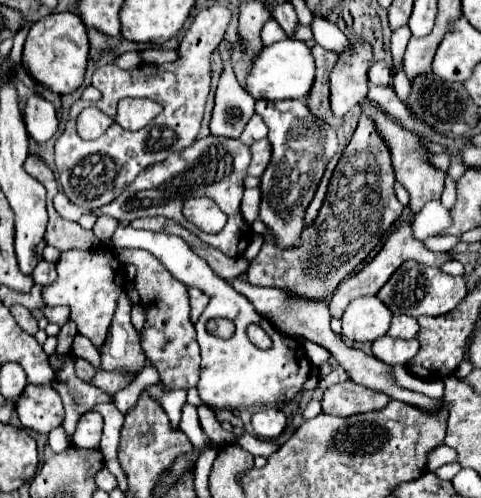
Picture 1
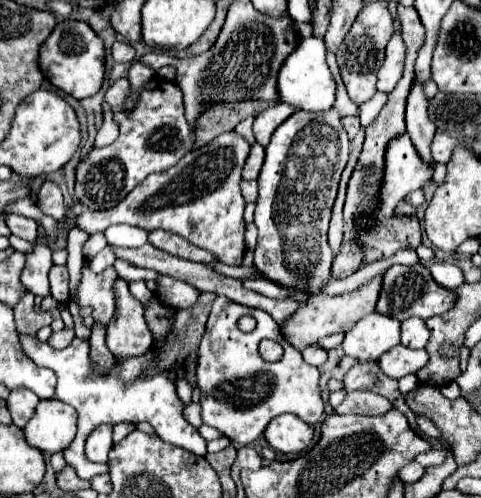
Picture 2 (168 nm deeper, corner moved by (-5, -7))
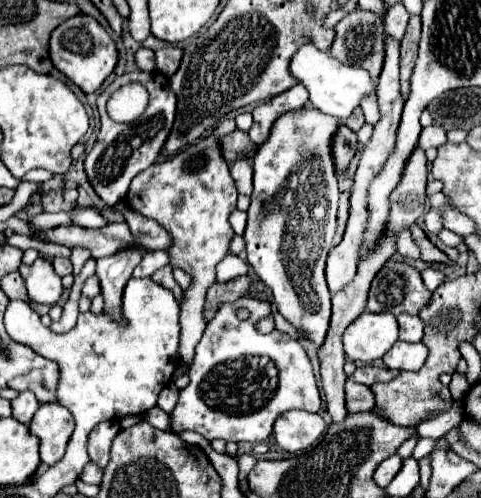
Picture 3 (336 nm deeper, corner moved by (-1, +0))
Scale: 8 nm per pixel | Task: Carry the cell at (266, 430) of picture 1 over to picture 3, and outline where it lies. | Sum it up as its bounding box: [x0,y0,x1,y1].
[273,410,325,452]

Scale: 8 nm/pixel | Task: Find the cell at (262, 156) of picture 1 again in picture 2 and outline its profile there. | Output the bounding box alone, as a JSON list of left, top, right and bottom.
[243,143,265,179]

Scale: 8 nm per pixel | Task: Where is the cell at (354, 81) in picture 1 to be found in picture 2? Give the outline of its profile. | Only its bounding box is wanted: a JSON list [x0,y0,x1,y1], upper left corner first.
[337,1,393,105]

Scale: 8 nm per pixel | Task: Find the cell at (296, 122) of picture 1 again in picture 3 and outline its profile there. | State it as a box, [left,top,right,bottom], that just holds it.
[245,106,341,348]

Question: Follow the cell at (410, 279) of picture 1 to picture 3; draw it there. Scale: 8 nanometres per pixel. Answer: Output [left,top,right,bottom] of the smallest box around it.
[369,260,431,314]

